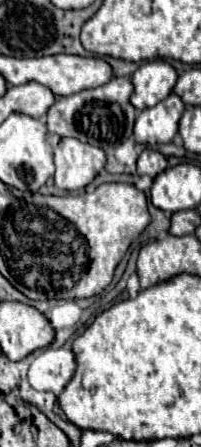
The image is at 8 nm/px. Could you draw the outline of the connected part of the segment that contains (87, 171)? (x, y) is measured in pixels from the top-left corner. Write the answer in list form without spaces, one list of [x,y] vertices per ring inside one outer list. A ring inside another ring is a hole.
[[[61,139],[55,147],[55,167],[55,185],[77,191],[89,185],[105,167],[105,153],[77,139]]]

